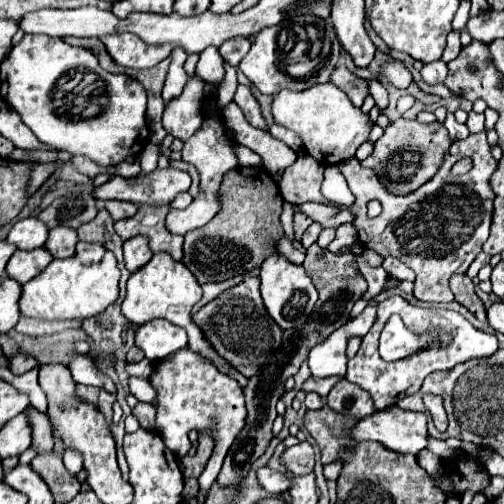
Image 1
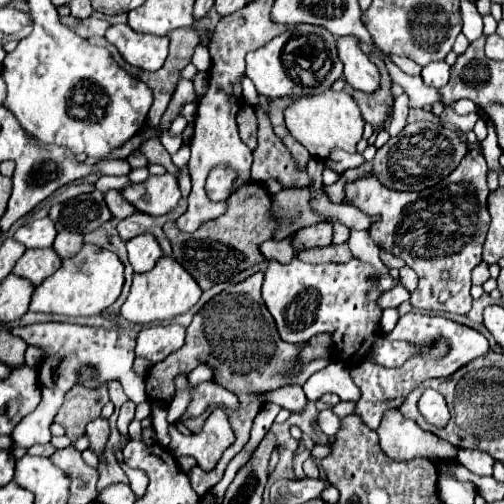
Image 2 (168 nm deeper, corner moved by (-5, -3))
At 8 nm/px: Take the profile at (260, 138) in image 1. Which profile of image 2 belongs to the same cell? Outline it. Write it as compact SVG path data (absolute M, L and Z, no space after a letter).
M288 238L276 242L276 240L266 240L262 242L260 246L262 250L262 256L266 260L278 260L278 262L290 262L294 258L294 252L292 252L292 246L288 242Z

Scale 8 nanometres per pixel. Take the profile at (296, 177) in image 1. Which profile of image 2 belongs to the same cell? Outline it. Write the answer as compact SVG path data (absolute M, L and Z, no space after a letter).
M470 150L460 166L444 178L440 184L428 188L426 192L398 192L382 186L378 178L360 178L352 184L346 186L346 198L352 198L354 206L366 212L368 216L380 214L380 220L370 228L372 240L392 252L394 256L402 258L416 274L418 274L418 288L412 292L412 306L420 310L448 310L454 314L468 314L472 306L472 296L470 296L470 276L474 266L482 262L482 244L486 238L486 230L490 224L490 214L488 214L488 184L486 184L486 160L478 150Z

